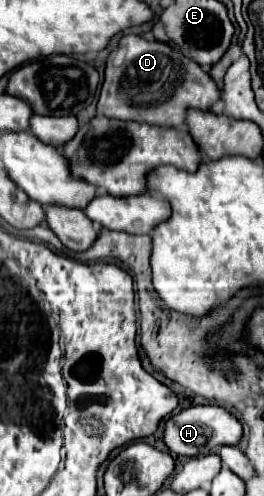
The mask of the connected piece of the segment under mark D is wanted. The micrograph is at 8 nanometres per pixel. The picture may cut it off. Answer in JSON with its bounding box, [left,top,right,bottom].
[97,35,217,127]

